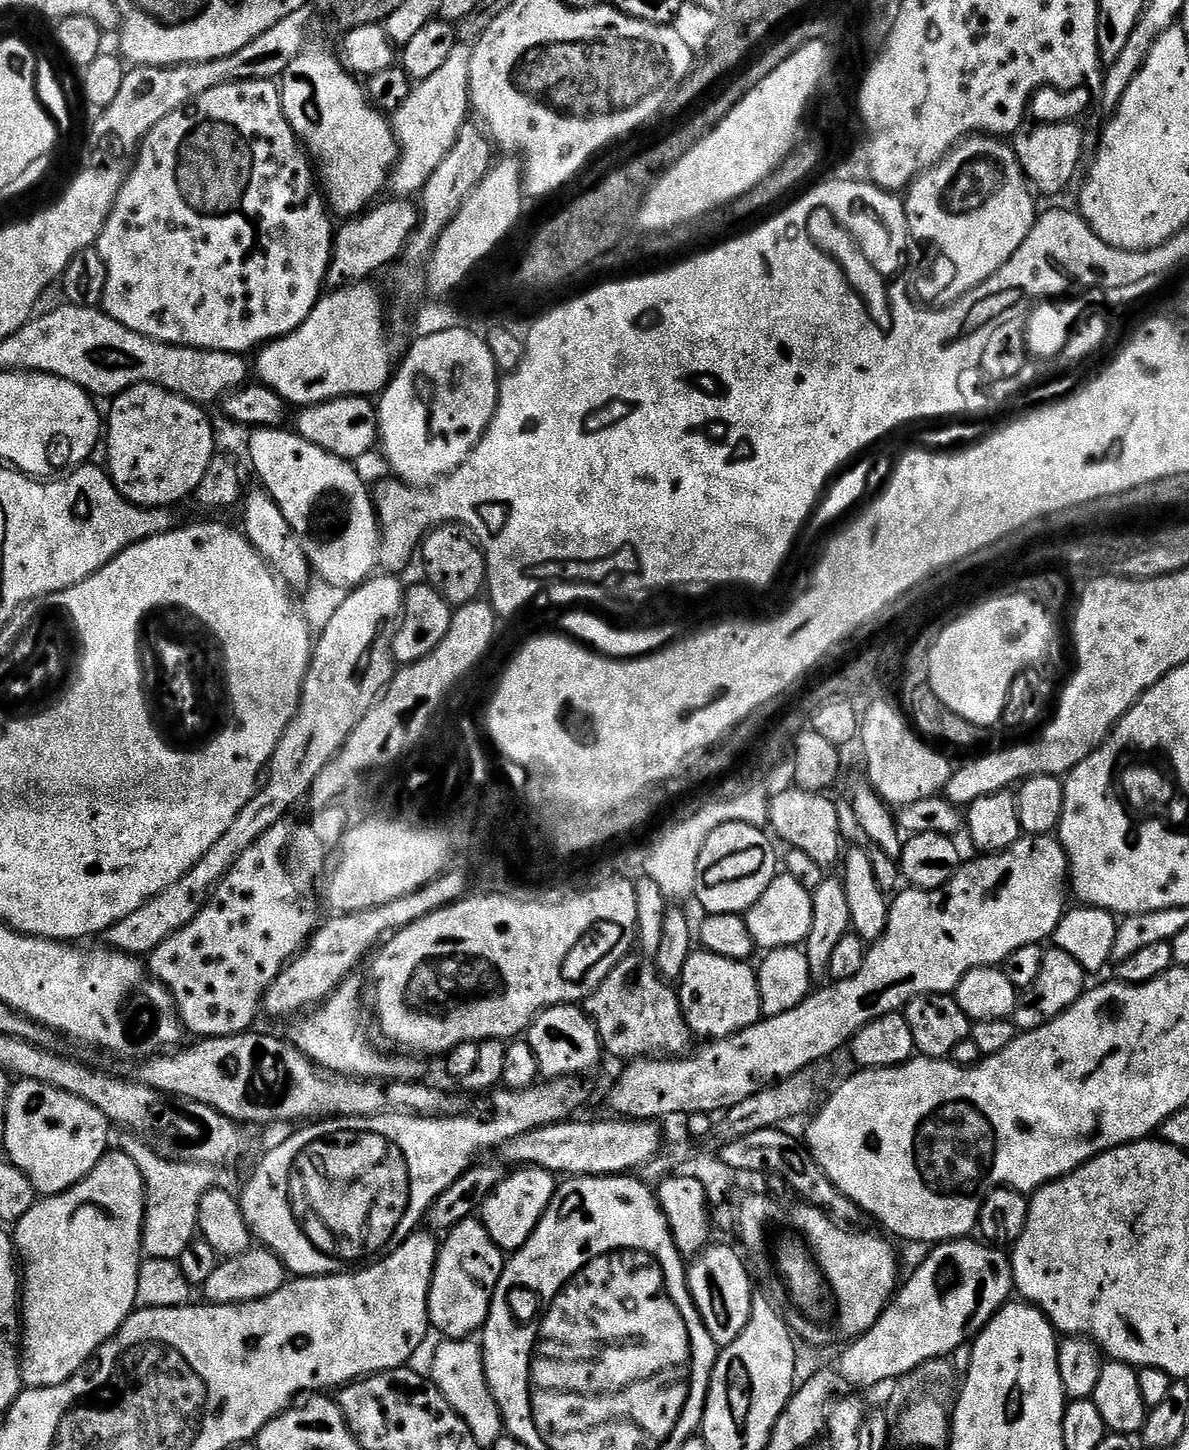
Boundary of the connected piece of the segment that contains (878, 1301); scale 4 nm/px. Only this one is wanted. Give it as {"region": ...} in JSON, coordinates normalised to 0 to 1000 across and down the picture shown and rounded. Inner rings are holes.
{"region":[[[670,828],[663,834],[663,841],[665,846],[676,850],[677,854],[683,856],[684,866],[692,878],[694,883],[699,887],[701,896],[704,898],[703,915],[705,914],[705,921],[710,924],[709,926],[714,927],[725,920],[732,918],[738,913],[738,909],[747,901],[757,886],[755,881],[755,870],[754,863],[749,858],[735,852],[728,850],[718,850],[719,848],[706,844],[696,837],[691,835],[690,832],[680,831],[679,828]]]}

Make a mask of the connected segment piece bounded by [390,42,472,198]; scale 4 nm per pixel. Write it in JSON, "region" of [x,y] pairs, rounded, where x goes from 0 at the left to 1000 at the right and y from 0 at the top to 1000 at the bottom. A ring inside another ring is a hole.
{"region":[[[390,29],[384,30],[382,34],[378,34],[378,40],[362,54],[352,56],[347,60],[345,68],[338,70],[338,73],[329,81],[328,85],[330,90],[333,92],[333,99],[336,101],[336,110],[333,112],[333,115],[330,117],[328,122],[328,130],[334,136],[347,137],[353,134],[359,127],[359,124],[365,117],[372,112],[372,109],[378,106],[378,101],[385,95],[389,87],[395,80],[395,70],[394,63],[395,62],[395,40],[397,39],[396,32]]]}

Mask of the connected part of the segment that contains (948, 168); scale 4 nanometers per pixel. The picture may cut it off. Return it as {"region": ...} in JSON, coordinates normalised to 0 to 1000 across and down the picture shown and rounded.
{"region":[[[818,92],[813,97],[807,97],[785,116],[775,119],[762,132],[764,159],[770,168],[771,166],[780,170],[784,176],[784,191],[769,196],[770,203],[775,208],[777,206],[778,210],[796,211],[829,194],[829,192],[835,190],[843,183],[846,183],[846,181],[853,178],[853,172],[863,167],[863,161],[866,161],[870,156],[873,148],[870,137],[870,130],[850,99],[836,94]]]}

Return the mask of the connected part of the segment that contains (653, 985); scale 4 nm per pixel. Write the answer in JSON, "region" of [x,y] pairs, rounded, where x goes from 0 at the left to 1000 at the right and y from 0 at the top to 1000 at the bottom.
{"region":[[[540,658],[526,659],[503,683],[489,691],[489,694],[501,708],[507,725],[524,732],[549,727],[572,730],[581,723],[580,719],[583,719],[584,715],[576,705],[571,685],[559,677],[548,660]]]}

